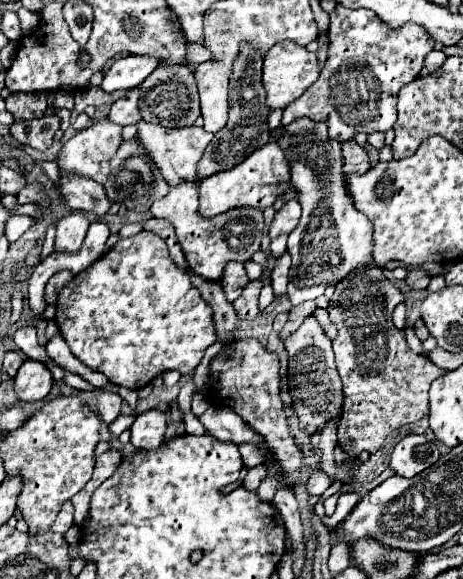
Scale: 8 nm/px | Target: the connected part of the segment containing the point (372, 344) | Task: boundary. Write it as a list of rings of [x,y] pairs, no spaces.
[[[373,266],[371,278],[355,274],[343,284],[337,284],[327,308],[339,330],[333,340],[333,350],[345,396],[337,432],[339,446],[353,460],[363,450],[375,454],[393,430],[427,416],[429,386],[445,374],[445,370],[437,368],[427,356],[415,354],[409,348],[405,334],[391,322],[391,314],[401,302],[405,302],[403,292]]]

